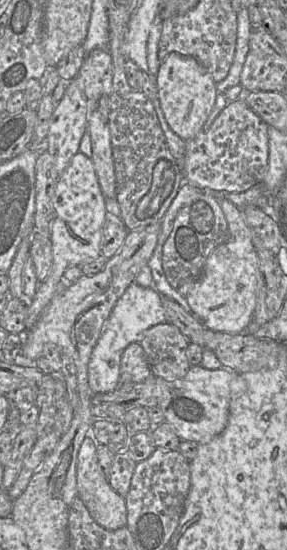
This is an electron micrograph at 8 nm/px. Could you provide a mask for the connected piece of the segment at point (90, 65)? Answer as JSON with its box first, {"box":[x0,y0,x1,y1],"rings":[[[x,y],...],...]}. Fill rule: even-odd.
{"box":[76,49,113,103],"rings":[[[94,49],[86,55],[76,77],[83,79],[83,92],[90,103],[97,103],[102,96],[110,96],[113,88],[113,67],[108,50]]]}

